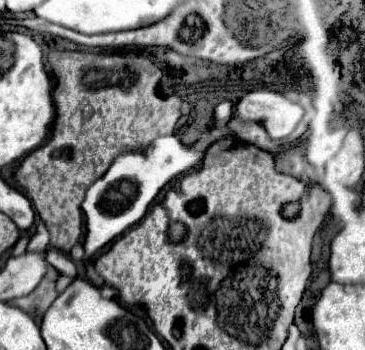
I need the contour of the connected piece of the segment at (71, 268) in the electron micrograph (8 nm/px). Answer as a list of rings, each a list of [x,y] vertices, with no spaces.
[[[49,248],[49,252],[47,252],[47,262],[49,262],[59,274],[63,274],[63,276],[71,276],[71,278],[77,276],[75,264],[73,264],[71,258],[69,258],[67,254],[63,254],[63,252],[57,252],[57,250]]]

